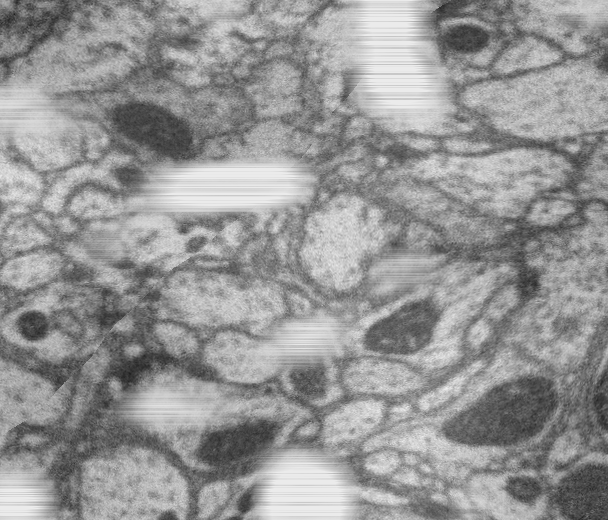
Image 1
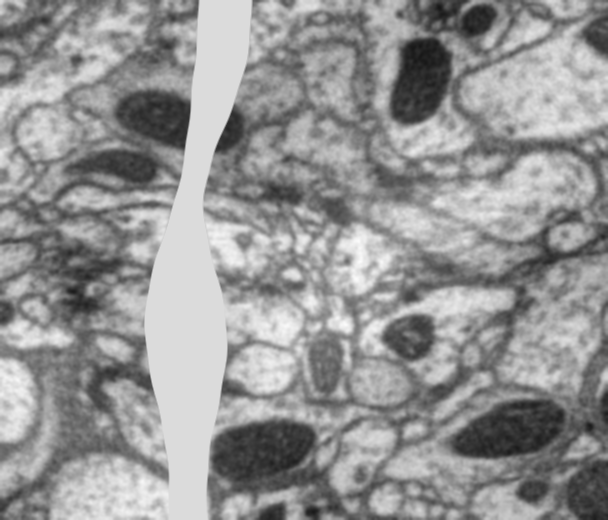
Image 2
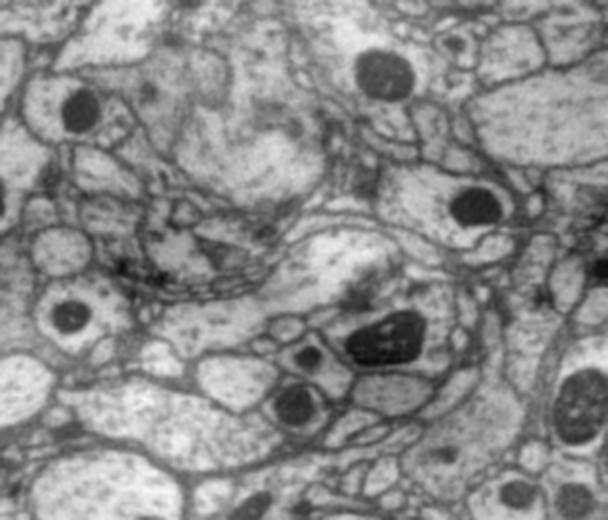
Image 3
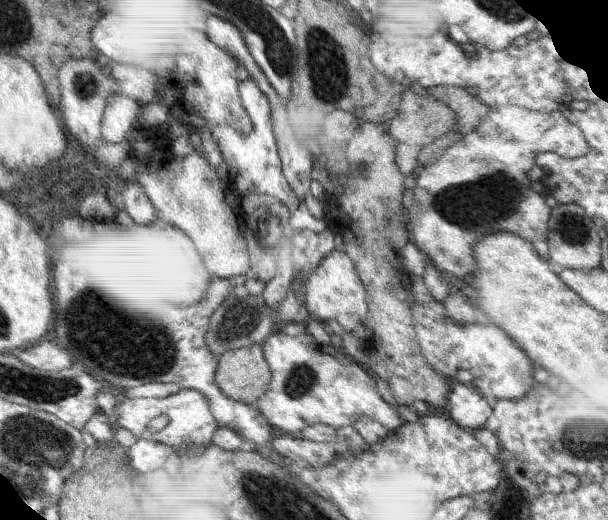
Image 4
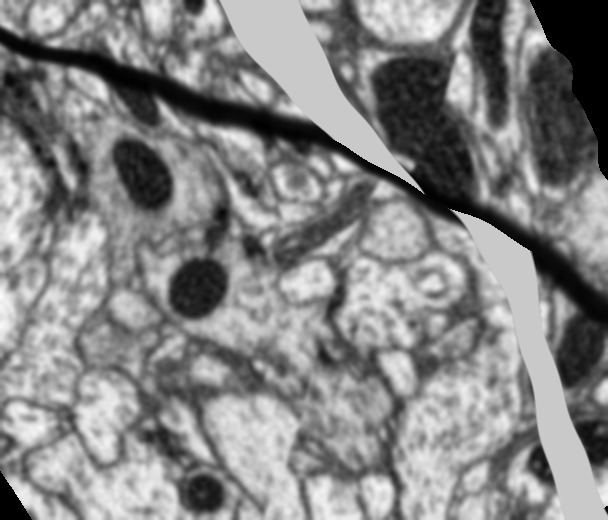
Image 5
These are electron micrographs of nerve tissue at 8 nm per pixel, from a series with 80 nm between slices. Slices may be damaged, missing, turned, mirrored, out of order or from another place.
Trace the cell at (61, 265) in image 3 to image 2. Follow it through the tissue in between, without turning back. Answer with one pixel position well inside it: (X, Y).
(0, 263)

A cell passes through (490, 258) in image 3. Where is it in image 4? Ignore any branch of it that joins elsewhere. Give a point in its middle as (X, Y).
(470, 411)

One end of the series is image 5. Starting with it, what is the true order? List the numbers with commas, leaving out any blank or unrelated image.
5, 4, 2, 1, 3

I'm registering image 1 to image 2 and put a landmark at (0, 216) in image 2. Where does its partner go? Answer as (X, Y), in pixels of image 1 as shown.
(15, 228)

